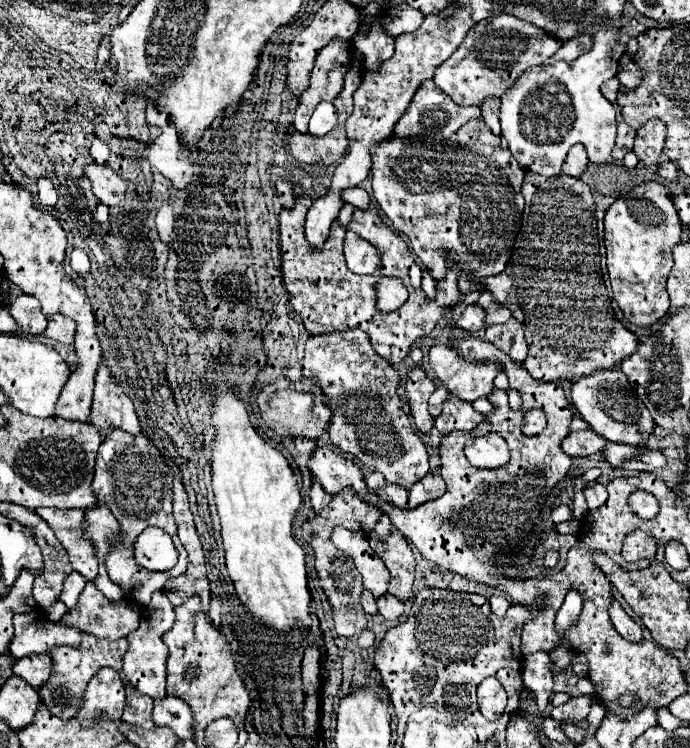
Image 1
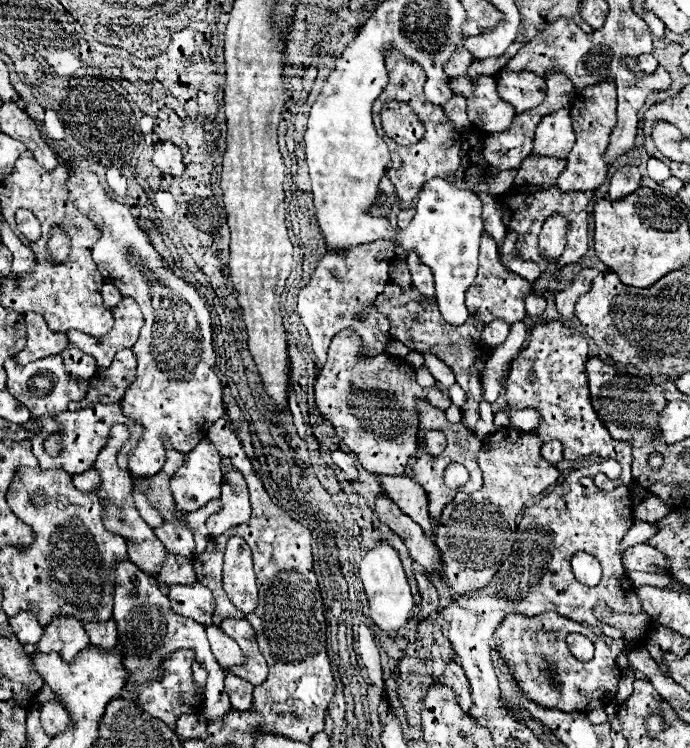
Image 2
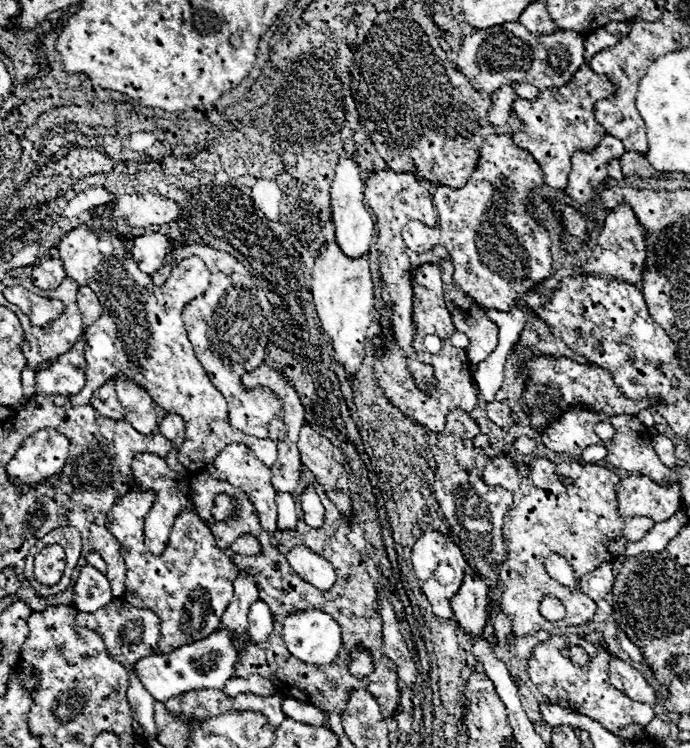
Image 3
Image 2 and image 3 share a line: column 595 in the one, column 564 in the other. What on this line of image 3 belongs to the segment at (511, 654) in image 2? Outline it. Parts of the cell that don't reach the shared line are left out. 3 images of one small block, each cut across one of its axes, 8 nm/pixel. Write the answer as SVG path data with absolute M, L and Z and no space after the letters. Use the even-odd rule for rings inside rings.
M578 634L552 636L550 640L540 642L534 648L534 652L530 656L530 664L528 664L528 674L530 674L532 684L540 690L540 694L546 696L552 704L564 706L566 710L572 710L572 712L586 714L586 716L594 718L596 722L600 722L610 732L618 732L620 728L626 728L632 724L646 728L650 724L650 720L654 718L654 710L650 708L650 704L636 702L636 700L628 698L624 692L618 692L610 684L608 660L610 660L610 652L604 650L598 642L588 642L588 640L580 638ZM566 644L584 646L584 650L592 658L592 664L588 670L574 670L574 664L570 660L566 660L564 652L560 652L560 646L566 646Z

